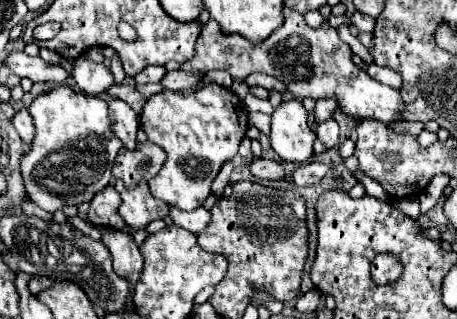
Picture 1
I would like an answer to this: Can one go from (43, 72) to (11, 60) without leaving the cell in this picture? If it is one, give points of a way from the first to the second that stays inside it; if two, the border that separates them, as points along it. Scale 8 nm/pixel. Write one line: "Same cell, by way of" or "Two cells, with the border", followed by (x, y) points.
Same cell, by way of (35, 63)

